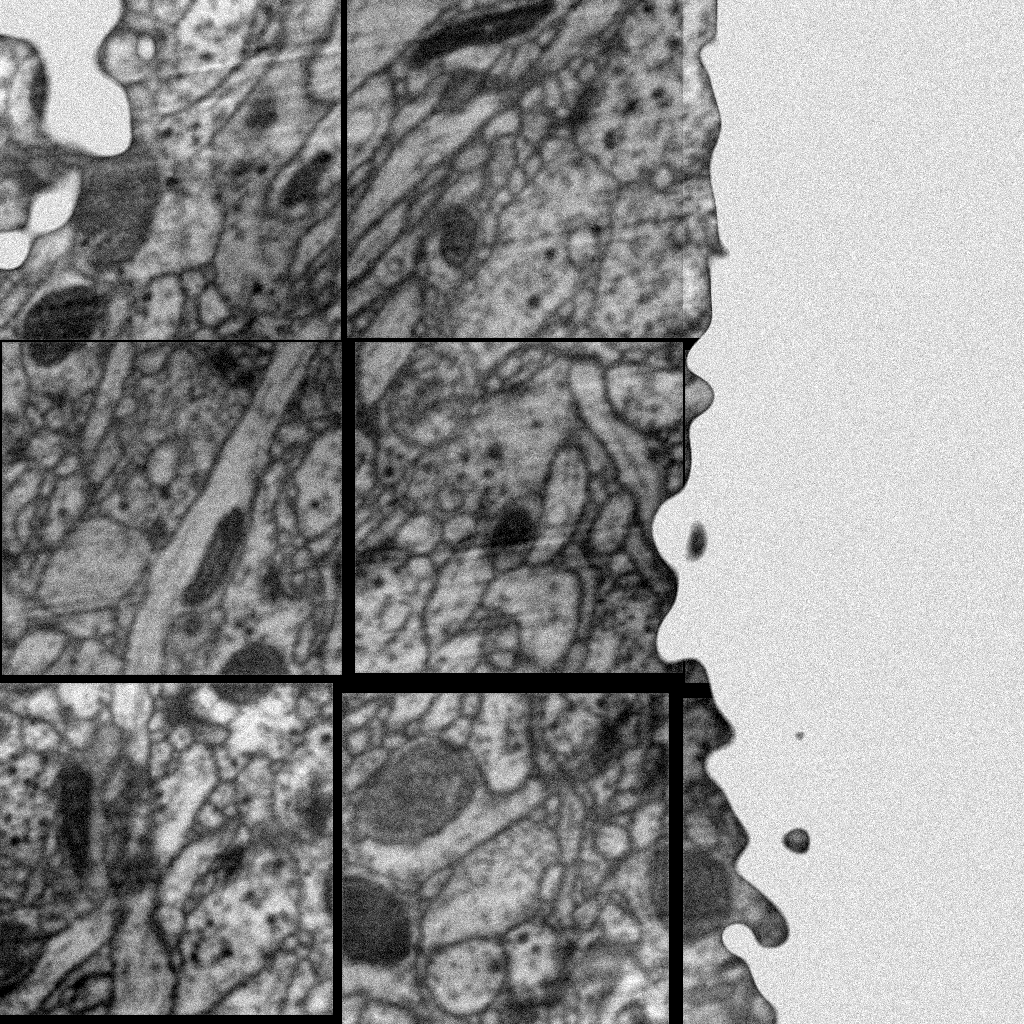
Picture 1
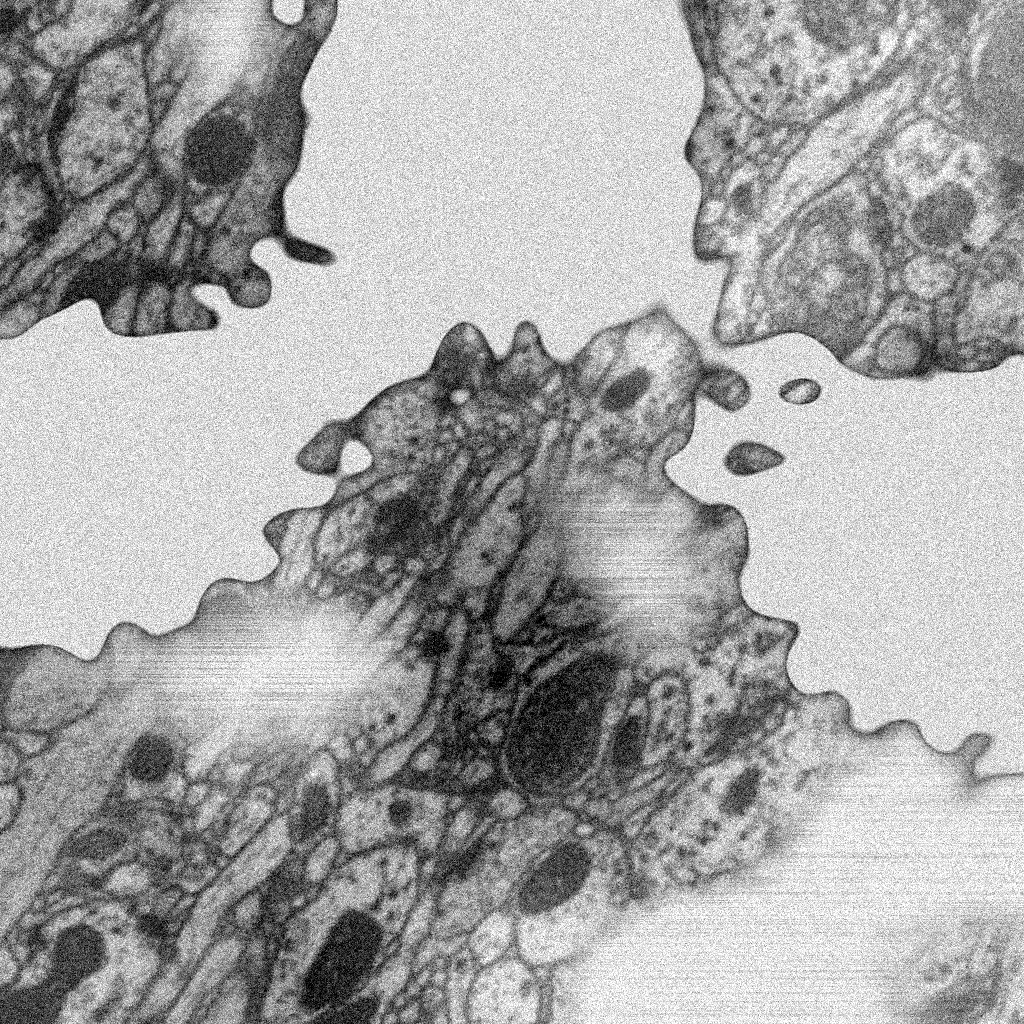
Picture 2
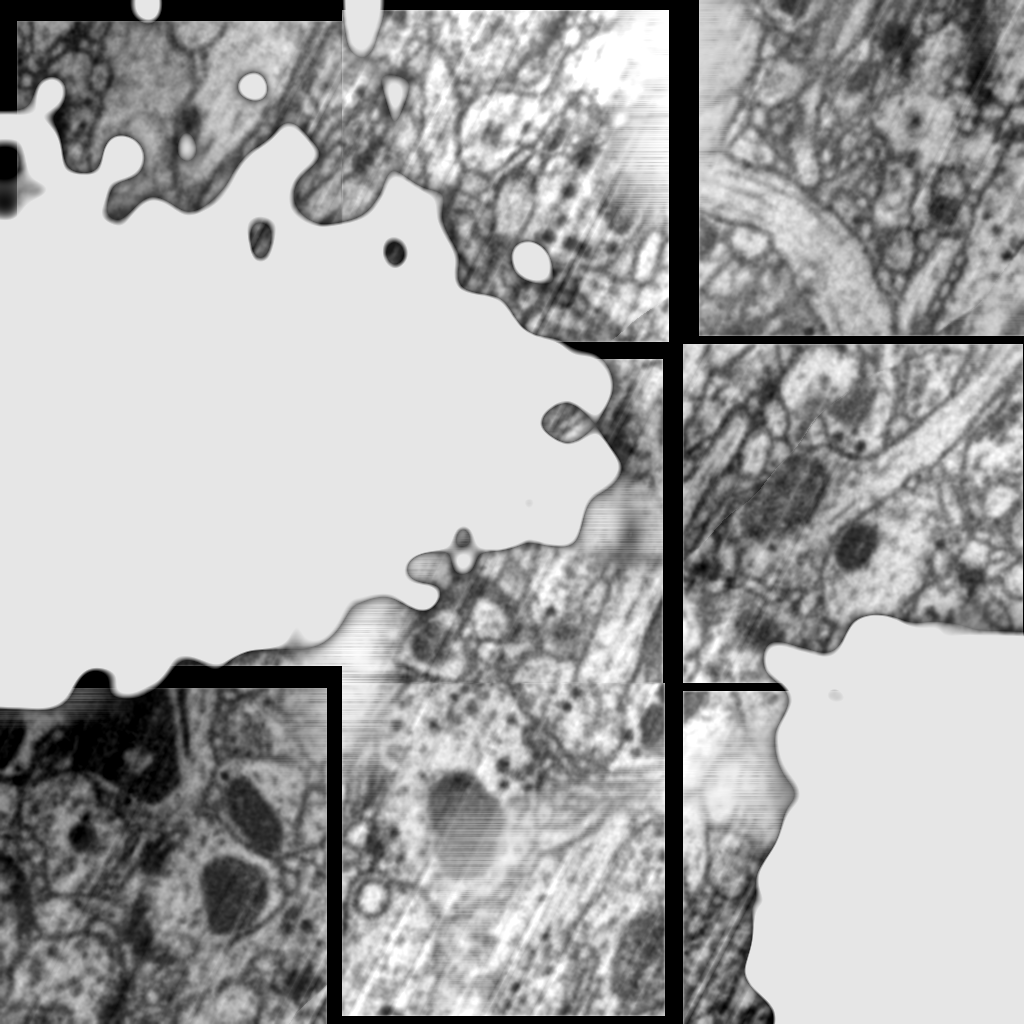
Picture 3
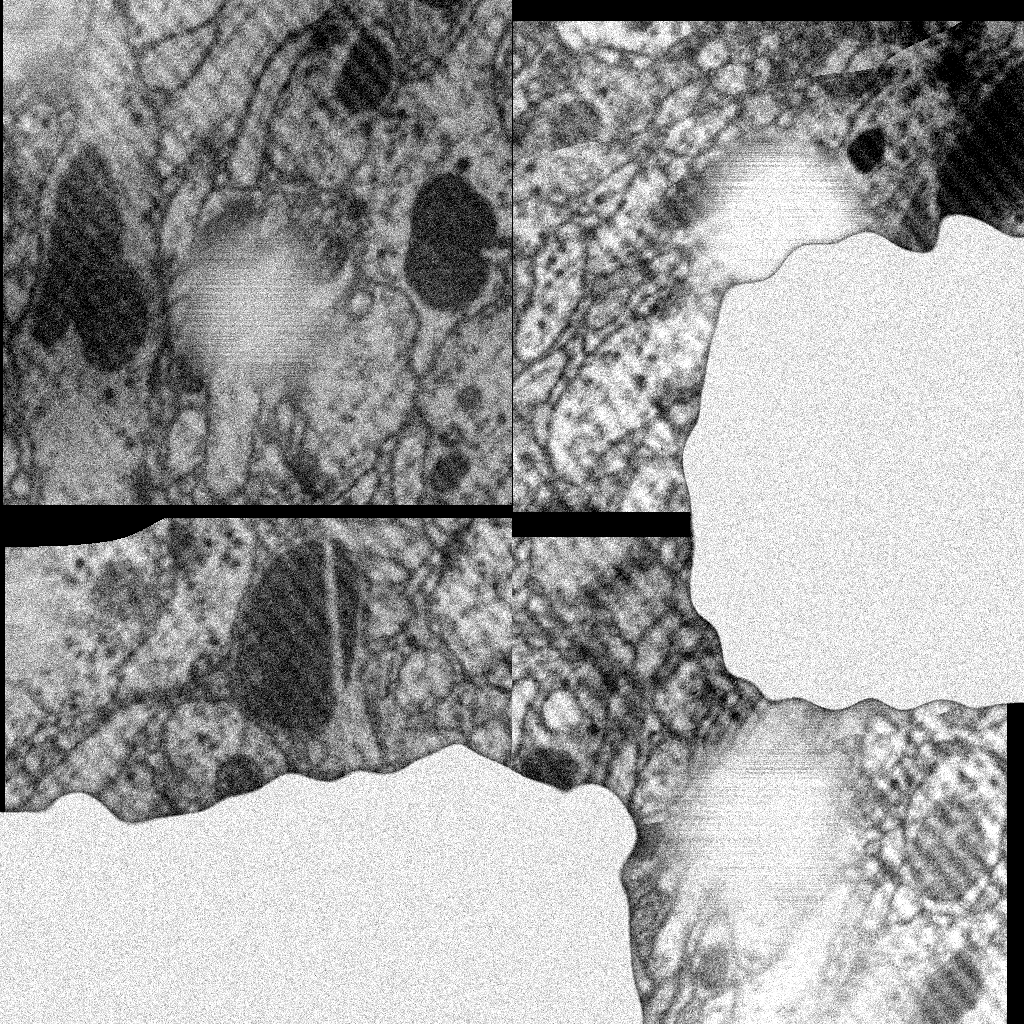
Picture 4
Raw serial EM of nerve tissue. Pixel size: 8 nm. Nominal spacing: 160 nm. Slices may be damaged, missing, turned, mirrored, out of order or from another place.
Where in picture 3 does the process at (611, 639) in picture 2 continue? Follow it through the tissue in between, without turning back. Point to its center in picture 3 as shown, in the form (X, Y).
(822, 393)

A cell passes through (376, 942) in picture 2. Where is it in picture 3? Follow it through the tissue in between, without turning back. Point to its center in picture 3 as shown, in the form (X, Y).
(1014, 303)

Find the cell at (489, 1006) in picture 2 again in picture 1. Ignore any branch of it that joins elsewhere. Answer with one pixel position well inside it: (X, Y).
(464, 978)

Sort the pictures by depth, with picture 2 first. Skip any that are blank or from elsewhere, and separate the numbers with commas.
2, 4, 3, 1

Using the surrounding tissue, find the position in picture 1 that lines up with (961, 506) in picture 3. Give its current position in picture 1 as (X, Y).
(589, 843)

